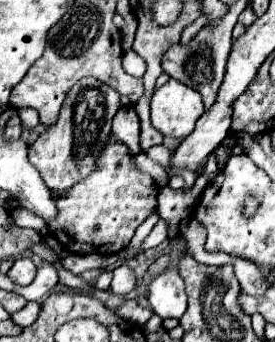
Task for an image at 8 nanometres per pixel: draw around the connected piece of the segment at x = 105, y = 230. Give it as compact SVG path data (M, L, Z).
M115 139L107 141L97 157L93 175L69 187L65 197L53 197L57 215L47 227L69 253L119 253L129 245L135 229L155 211L159 187L155 187L155 181L147 173L139 171L129 161L129 152L123 143Z

